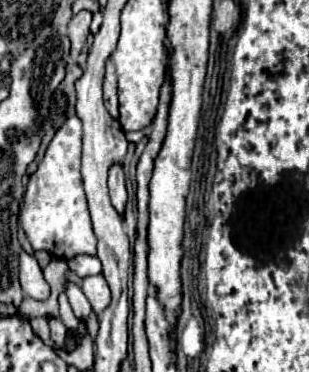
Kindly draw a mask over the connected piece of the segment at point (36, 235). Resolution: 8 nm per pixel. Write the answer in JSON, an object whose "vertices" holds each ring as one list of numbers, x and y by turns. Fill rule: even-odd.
{"vertices":[[78,116,68,118,60,126,56,136,48,144,38,170,30,176,20,206,20,226,24,228,32,248,46,250,54,258,60,258,64,262,82,254,96,254,96,236,92,232,90,212,80,176,80,136,82,122,78,120]]}

